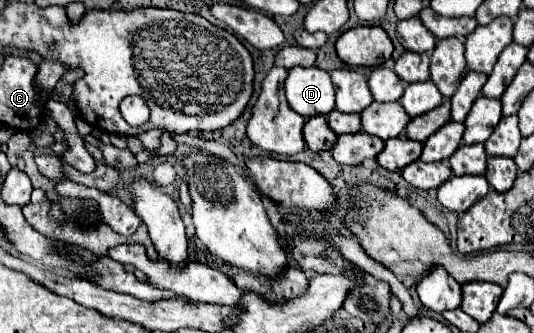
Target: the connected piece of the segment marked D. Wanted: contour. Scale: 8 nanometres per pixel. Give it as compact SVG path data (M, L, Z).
M293 67L285 81L285 95L293 111L309 119L335 109L335 89L327 71L319 67Z

